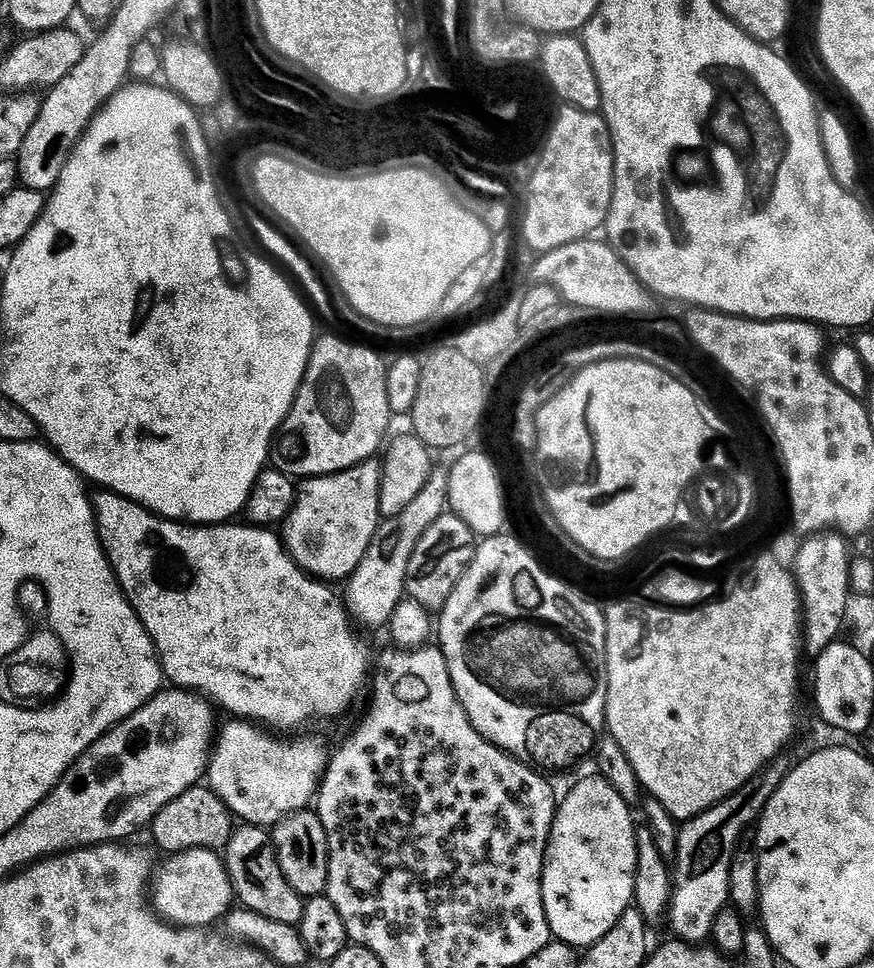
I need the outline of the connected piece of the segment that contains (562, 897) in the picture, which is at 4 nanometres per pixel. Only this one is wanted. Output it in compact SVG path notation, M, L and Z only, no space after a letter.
M593 774L593 776L586 777L585 780L578 781L569 790L568 797L565 800L563 797L559 801L556 817L552 823L552 833L548 839L548 849L544 855L544 909L552 935L559 943L571 944L577 950L587 950L593 944L597 944L615 926L625 910L633 907L636 895L636 830L638 824L637 821L632 821L632 816L634 816L633 809L629 808L622 794L618 794L618 790L614 790L614 786L610 786L610 782L606 782L599 774Z

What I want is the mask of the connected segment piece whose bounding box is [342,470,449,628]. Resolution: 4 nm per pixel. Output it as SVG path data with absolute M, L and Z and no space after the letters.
M433 471L431 478L422 486L422 491L414 497L414 502L402 510L402 514L387 517L376 529L374 538L358 566L346 581L348 589L342 592L342 599L349 617L357 625L380 628L396 612L396 607L406 596L406 574L414 558L414 549L422 542L422 534L438 522L449 511L448 472Z

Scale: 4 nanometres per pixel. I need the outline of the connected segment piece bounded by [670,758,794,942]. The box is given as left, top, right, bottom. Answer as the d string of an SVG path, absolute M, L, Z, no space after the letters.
M784 759L773 760L734 794L730 794L714 807L707 808L692 820L683 821L676 841L674 887L670 905L670 924L672 920L672 928L676 931L673 933L679 939L685 942L704 942L711 937L714 918L730 900L730 866L742 840L740 835L759 821L770 798L774 798L778 786L782 786L782 782L794 767L793 761Z

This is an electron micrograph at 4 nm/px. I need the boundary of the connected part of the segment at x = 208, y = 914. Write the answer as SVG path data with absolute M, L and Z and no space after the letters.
M195 848L194 850L190 850L189 852L177 852L171 858L165 859L168 860L164 864L164 869L159 869L158 875L154 880L154 908L157 913L163 919L167 920L170 924L175 924L182 928L202 928L207 929L208 924L212 924L215 920L223 921L225 917L227 917L228 913L233 911L234 908L234 893L232 891L232 879L228 877L228 867L224 865L224 861L222 859L221 853L219 851L210 849L210 848Z

